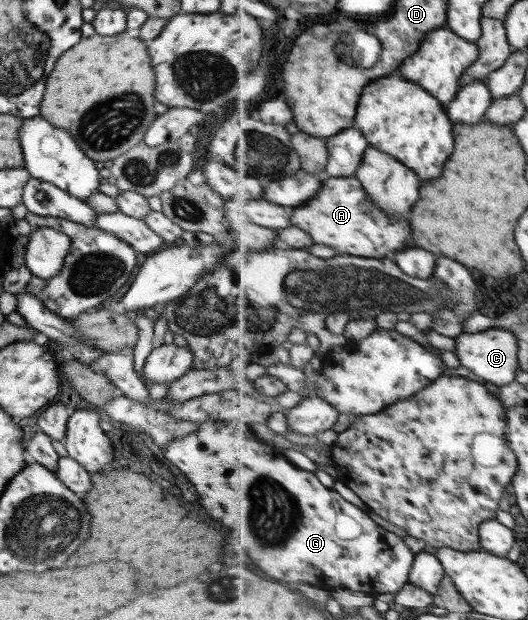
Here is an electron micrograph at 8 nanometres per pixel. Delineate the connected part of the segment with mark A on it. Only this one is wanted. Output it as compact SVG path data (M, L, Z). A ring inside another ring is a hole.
M356 176L328 179L312 201L294 209L292 225L304 229L314 239L314 243L330 245L338 253L358 257L386 257L388 253L402 249L408 241L406 237L410 237L410 223L394 221L384 211L380 211L380 207L368 199L368 193Z

